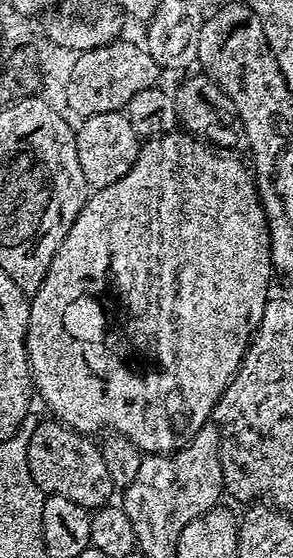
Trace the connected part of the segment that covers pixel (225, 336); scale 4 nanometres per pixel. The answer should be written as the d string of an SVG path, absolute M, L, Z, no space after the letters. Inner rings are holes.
M176 131L166 133L160 137L152 137L144 140L139 147L139 158L133 163L133 167L129 167L129 171L125 171L125 175L121 175L121 179L117 179L117 183L113 183L104 189L95 189L88 196L85 207L81 211L81 215L77 215L77 219L73 223L73 227L69 227L69 235L65 235L65 243L61 243L61 247L57 251L57 255L53 257L53 263L39 290L30 298L31 314L29 315L29 327L27 328L27 358L31 364L31 380L33 382L34 392L41 400L47 404L47 409L52 418L68 425L70 429L84 435L96 435L102 429L111 428L112 434L129 439L144 454L153 453L176 453L178 449L184 449L186 445L197 435L197 431L201 431L201 427L208 424L212 420L215 412L215 404L221 399L221 395L225 391L225 387L235 377L235 372L239 370L239 364L242 363L244 355L247 354L247 347L251 343L251 338L255 336L255 332L259 329L259 324L263 318L263 312L269 300L267 288L271 285L271 277L273 278L273 266L271 264L271 247L269 245L269 231L267 230L267 216L263 213L263 207L259 202L259 191L255 184L255 179L250 168L247 169L241 162L235 158L235 155L224 155L222 152L216 151L214 148L208 147L197 137L192 137L186 131Z

